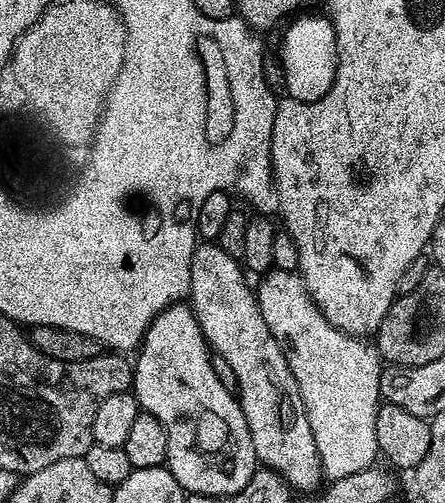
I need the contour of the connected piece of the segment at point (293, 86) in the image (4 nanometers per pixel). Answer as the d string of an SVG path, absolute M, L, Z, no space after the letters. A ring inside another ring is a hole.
M326 16L296 17L285 32L279 57L284 68L286 95L300 103L314 103L333 87L340 54L333 22Z

